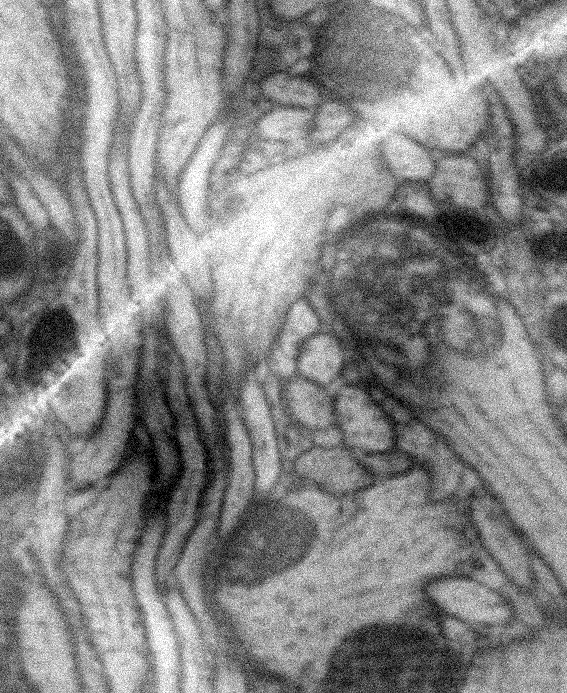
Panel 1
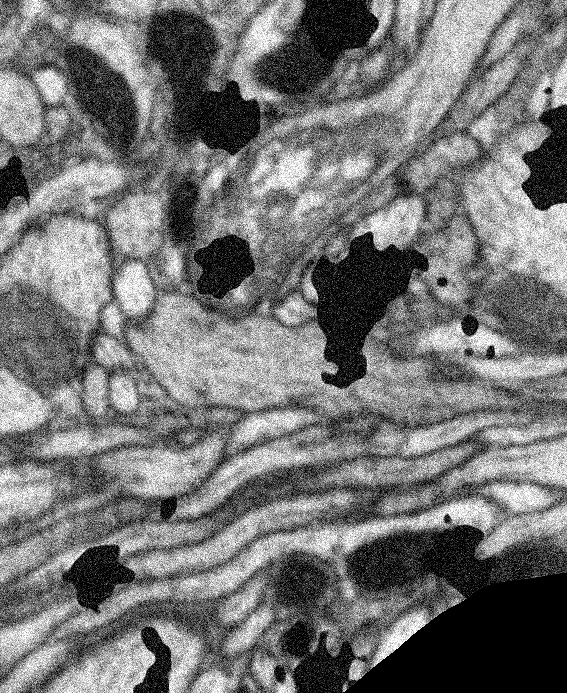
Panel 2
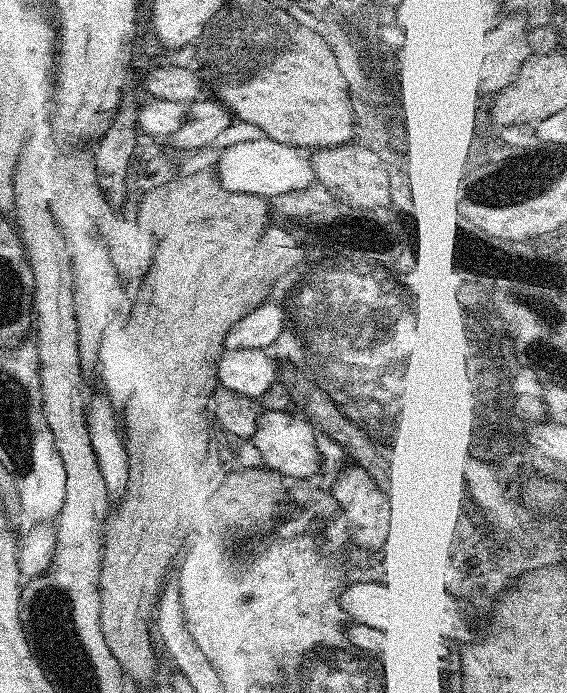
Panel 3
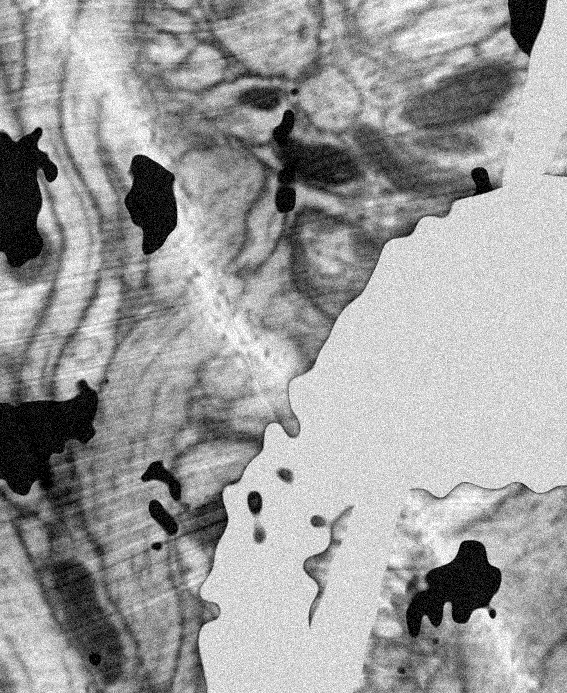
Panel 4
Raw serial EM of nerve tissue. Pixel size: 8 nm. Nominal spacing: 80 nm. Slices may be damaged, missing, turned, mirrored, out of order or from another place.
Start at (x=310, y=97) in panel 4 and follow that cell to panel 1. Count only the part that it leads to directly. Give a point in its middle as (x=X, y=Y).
(x=457, y=180)

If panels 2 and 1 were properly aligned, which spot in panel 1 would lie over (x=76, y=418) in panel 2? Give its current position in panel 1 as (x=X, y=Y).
(x=262, y=59)

